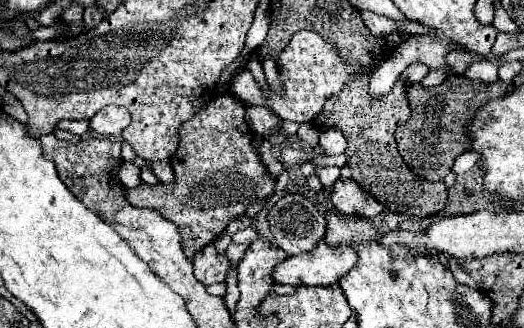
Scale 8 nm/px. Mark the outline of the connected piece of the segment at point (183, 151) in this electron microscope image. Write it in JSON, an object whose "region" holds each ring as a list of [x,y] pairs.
{"region":[[[227,94],[213,98],[211,104],[183,124],[179,132],[181,142],[175,156],[171,156],[175,184],[143,184],[143,188],[127,190],[125,196],[133,206],[159,210],[175,222],[179,230],[187,226],[193,236],[183,238],[183,250],[191,258],[195,246],[201,248],[213,242],[213,238],[219,236],[233,218],[243,216],[249,206],[269,200],[275,194],[277,178],[267,172],[267,166],[253,147],[255,134],[245,122],[245,106]]]}

